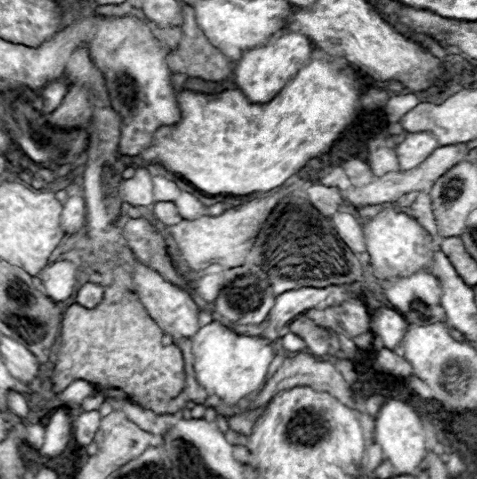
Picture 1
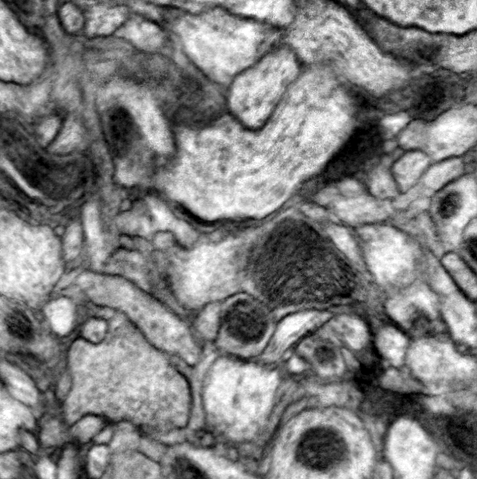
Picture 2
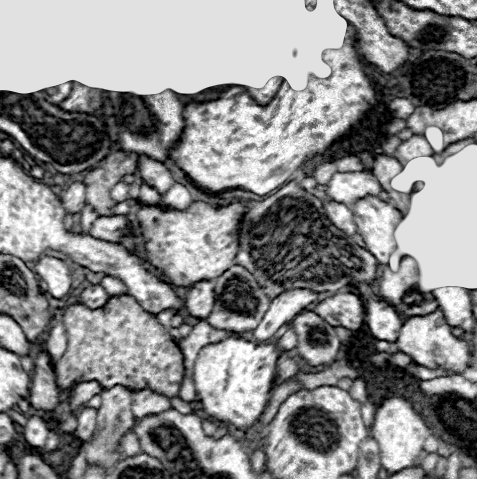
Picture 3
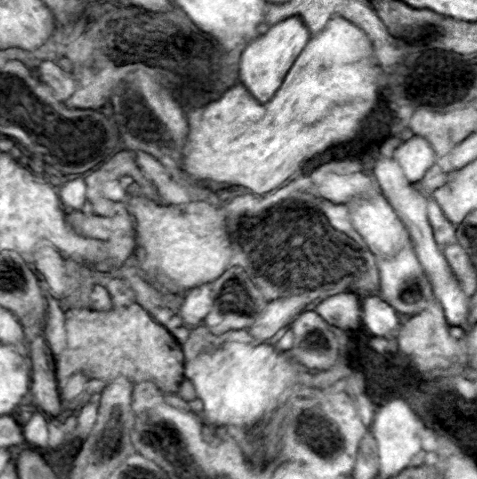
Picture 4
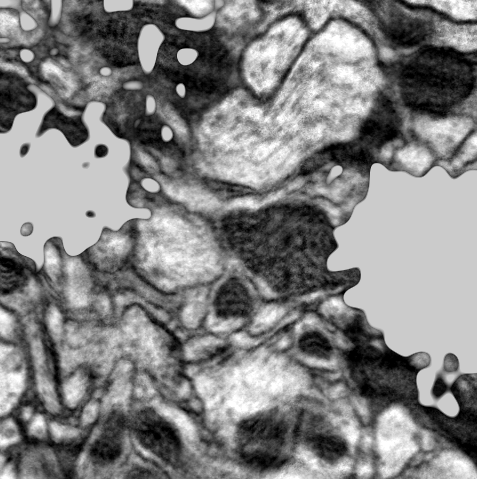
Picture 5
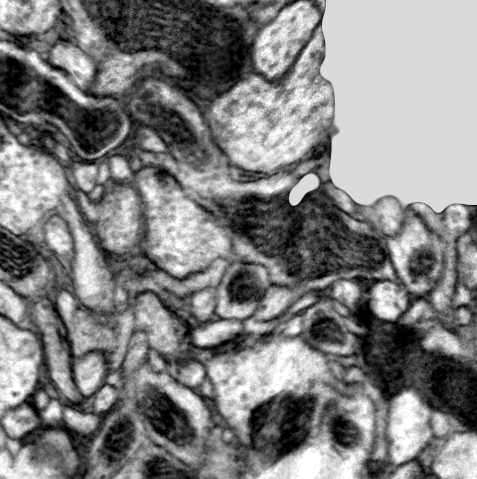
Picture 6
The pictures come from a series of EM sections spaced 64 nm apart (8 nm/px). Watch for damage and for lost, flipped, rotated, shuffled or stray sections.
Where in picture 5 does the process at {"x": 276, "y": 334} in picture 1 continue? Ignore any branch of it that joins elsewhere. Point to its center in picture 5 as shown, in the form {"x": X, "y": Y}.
{"x": 270, "y": 314}

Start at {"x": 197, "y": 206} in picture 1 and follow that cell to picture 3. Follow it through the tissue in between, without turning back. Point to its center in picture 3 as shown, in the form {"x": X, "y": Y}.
{"x": 179, "y": 198}

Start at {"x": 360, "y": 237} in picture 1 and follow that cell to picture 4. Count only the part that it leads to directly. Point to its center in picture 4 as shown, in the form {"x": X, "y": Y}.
{"x": 339, "y": 216}

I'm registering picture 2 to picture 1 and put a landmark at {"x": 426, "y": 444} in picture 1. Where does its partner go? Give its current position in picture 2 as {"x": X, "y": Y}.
{"x": 437, "y": 460}

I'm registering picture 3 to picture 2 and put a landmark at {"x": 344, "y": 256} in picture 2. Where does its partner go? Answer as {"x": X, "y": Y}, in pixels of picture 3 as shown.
{"x": 344, "y": 235}

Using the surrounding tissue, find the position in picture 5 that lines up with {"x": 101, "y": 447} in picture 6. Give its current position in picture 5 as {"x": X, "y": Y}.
{"x": 87, "y": 461}

